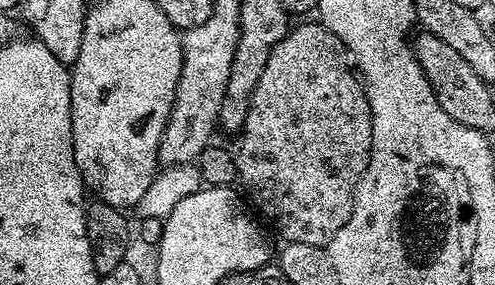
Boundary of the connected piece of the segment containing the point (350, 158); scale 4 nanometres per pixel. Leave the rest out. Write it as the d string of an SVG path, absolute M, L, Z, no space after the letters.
M320 22L314 24L302 24L291 27L290 31L272 50L262 62L260 76L250 94L250 102L246 106L246 117L242 123L242 130L237 137L238 152L233 153L234 166L237 179L242 180L250 200L274 223L274 228L286 242L308 242L309 244L325 245L348 222L348 218L354 212L354 190L358 187L358 178L366 167L366 161L370 155L370 139L372 138L372 126L370 125L370 107L366 97L366 89L363 81L356 75L347 53L342 47L340 38L332 34L332 30L325 28Z

